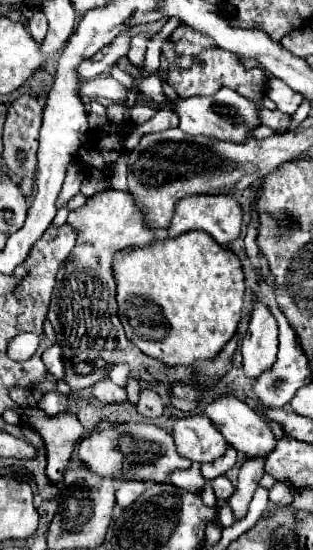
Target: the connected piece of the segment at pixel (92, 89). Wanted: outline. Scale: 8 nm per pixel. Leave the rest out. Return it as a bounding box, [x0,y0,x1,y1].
[77,77,143,105]

